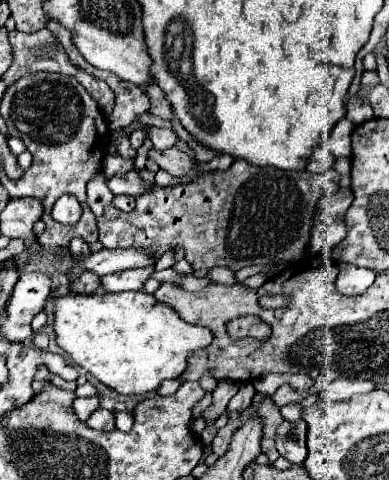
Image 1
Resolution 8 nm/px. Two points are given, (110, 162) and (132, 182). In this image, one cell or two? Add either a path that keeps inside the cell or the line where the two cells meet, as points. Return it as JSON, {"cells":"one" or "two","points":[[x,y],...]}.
{"cells":"two","points":[[107,179],[114,176],[120,177],[120,175],[125,175],[126,173],[135,170]]}

